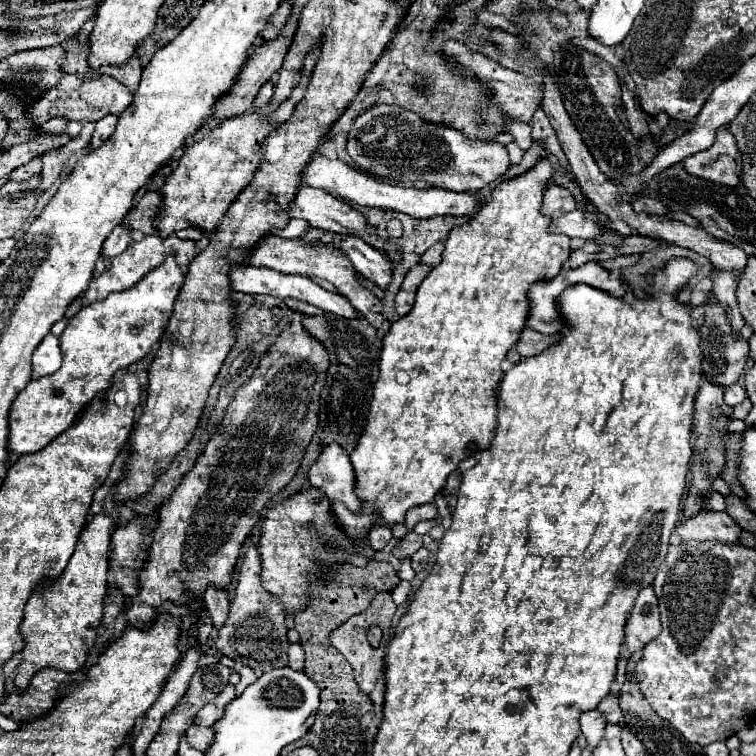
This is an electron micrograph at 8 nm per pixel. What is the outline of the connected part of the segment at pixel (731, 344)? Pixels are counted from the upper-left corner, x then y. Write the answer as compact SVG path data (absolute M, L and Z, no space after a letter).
M710 295L710 309L692 309L694 321L700 327L702 333L702 351L704 351L704 375L712 381L718 381L720 385L728 387L736 383L744 371L746 359L748 359L748 343L742 337L730 337L730 323L726 321L726 315L722 313L722 307L718 301L714 301L714 295Z

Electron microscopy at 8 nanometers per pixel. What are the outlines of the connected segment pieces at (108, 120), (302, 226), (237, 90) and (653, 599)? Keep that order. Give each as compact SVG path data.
M108 115L108 117L102 117L98 123L96 123L96 131L92 135L92 141L90 145L96 149L100 147L116 129L116 123L118 123L118 117L116 115Z
M288 219L288 223L282 229L274 229L282 237L300 237L308 229L308 223L302 219Z
M276 37L266 43L266 47L256 47L242 69L242 77L238 77L238 85L218 101L218 113L214 117L234 117L234 113L246 113L252 107L254 97L258 95L260 87L280 69L280 61L284 59L292 37Z
M652 585L644 587L638 595L632 615L626 623L626 641L624 647L630 655L642 651L650 641L660 635L660 609L658 597Z

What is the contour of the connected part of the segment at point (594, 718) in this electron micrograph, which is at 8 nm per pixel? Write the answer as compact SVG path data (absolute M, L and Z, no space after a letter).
M586 711L584 715L580 715L581 732L588 739L588 751L592 751L592 747L596 747L596 743L602 739L604 735L604 727L606 727L606 719L598 713L598 711Z

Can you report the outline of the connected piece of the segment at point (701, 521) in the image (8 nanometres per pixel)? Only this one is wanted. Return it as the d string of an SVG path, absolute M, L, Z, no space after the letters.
M702 511L694 519L680 521L678 535L696 541L720 541L728 545L740 543L742 527L728 515L716 511Z

